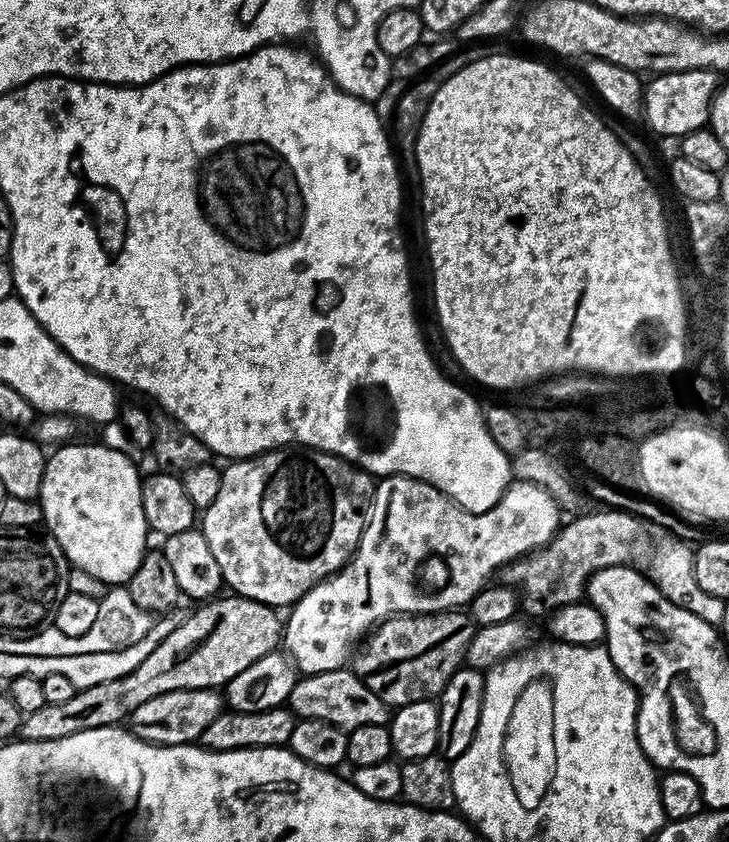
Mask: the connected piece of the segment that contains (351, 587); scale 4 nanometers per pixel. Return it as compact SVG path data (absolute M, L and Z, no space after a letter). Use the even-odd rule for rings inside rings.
M385 476L375 485L368 525L348 563L316 585L314 594L306 595L291 605L289 616L282 624L283 651L295 664L297 673L306 676L326 674L326 670L345 667L354 645L363 641L381 620L390 616L463 609L504 565L554 539L562 527L560 515L562 509L555 498L542 486L525 480L509 484L500 501L490 510L468 512L425 480L416 480L413 476ZM432 556L440 556L446 562L449 578L446 586L425 590L418 583L418 573L421 564Z

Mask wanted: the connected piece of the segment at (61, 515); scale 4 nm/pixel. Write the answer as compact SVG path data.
M73 442L55 449L42 474L42 490L38 497L44 511L47 531L58 542L69 565L94 574L106 586L124 586L138 570L145 552L149 551L150 529L142 510L142 475L136 464L124 452L104 444Z

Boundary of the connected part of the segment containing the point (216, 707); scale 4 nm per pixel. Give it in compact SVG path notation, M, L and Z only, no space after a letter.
M199 688L198 690L170 690L170 694L158 694L150 698L150 702L142 702L138 710L134 710L128 715L126 727L138 738L142 738L151 744L191 744L199 741L202 730L218 718L220 712L225 711L226 701L217 689Z

